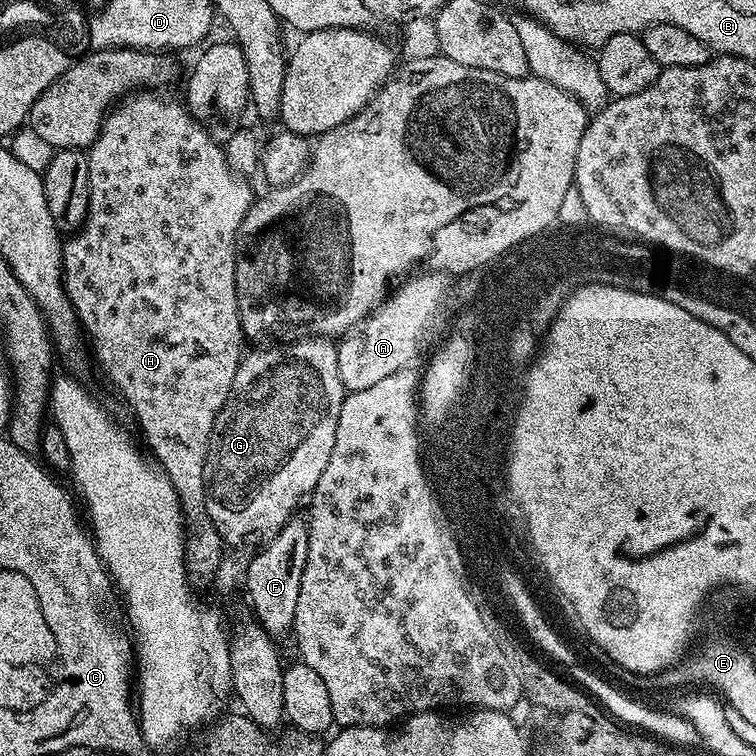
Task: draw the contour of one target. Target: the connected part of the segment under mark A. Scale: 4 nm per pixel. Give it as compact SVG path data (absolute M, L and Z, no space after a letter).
M440 272L421 274L424 275L405 279L403 285L397 291L395 289L356 331L349 333L337 345L338 370L345 391L364 390L382 382L400 368L409 367L418 353L445 335L450 322L445 275Z

